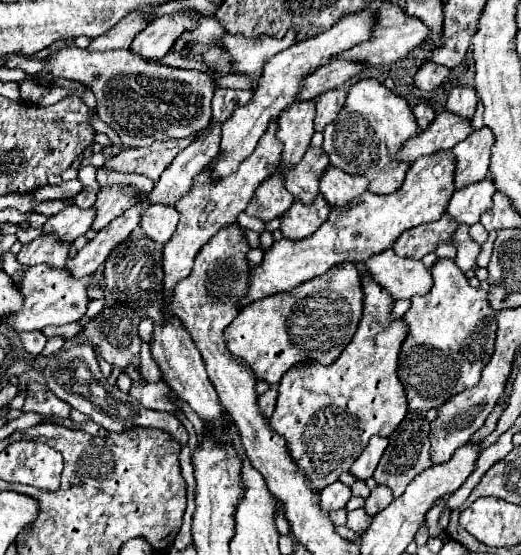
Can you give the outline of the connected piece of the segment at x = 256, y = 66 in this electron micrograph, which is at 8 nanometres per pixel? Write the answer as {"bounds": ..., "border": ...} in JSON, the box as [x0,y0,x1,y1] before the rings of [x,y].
{"bounds":[219,32,295,80],"border":[[[287,32],[285,38],[259,38],[259,40],[241,40],[241,36],[225,34],[219,40],[233,58],[233,72],[249,74],[253,80],[259,80],[265,60],[273,58],[277,52],[295,44],[295,32]]]}

